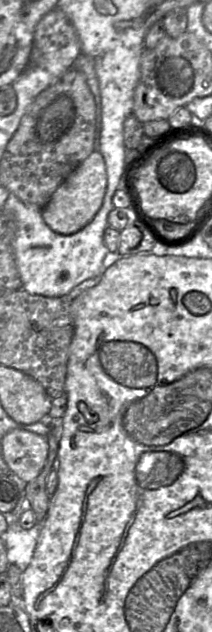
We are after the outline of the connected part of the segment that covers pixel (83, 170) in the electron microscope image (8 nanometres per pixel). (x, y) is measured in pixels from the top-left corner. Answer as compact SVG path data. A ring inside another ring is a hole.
M92 152L58 187L42 208L47 226L61 235L72 235L88 225L101 208L107 187L107 171L101 153Z

